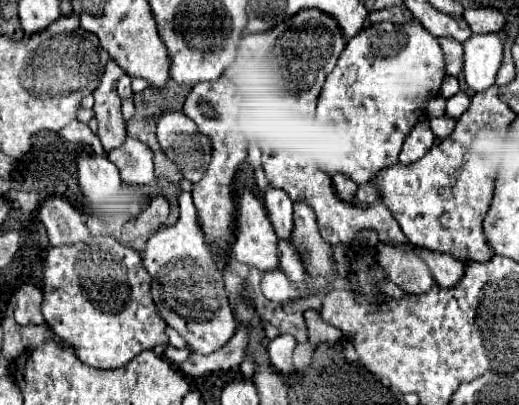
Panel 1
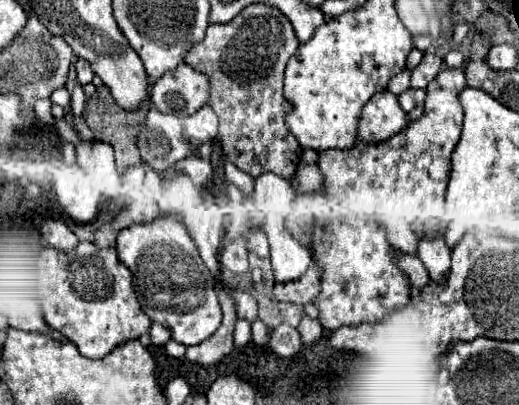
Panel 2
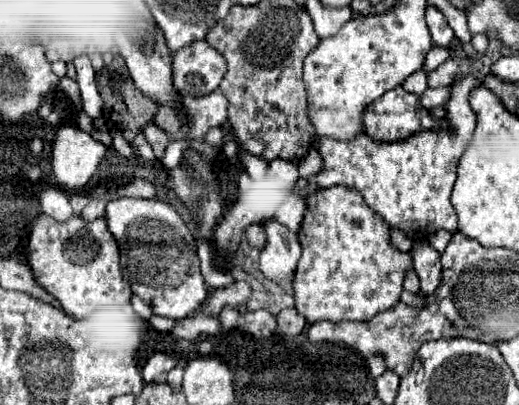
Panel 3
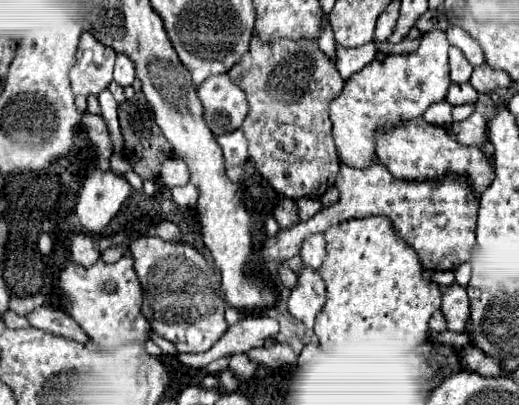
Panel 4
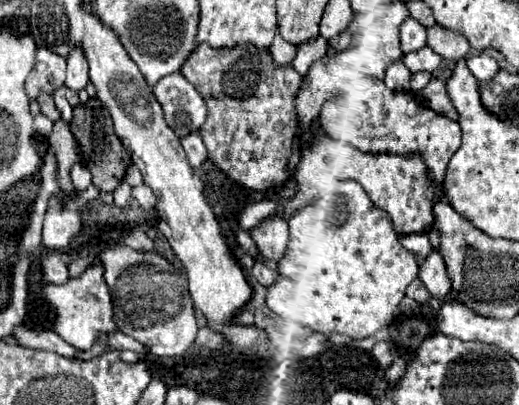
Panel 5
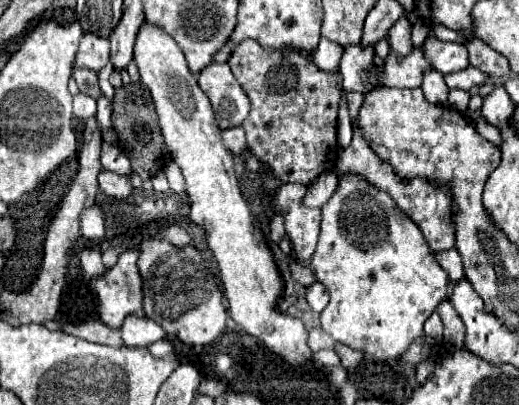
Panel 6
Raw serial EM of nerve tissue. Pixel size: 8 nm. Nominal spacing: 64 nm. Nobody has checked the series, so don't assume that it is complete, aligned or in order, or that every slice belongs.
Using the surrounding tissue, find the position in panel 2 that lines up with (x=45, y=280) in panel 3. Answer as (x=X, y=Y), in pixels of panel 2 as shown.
(x=59, y=315)

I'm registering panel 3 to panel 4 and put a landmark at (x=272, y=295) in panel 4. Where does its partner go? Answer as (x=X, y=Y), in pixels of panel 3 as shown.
(x=247, y=257)

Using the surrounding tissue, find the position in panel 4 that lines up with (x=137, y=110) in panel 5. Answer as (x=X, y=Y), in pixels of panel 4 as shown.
(x=182, y=106)

